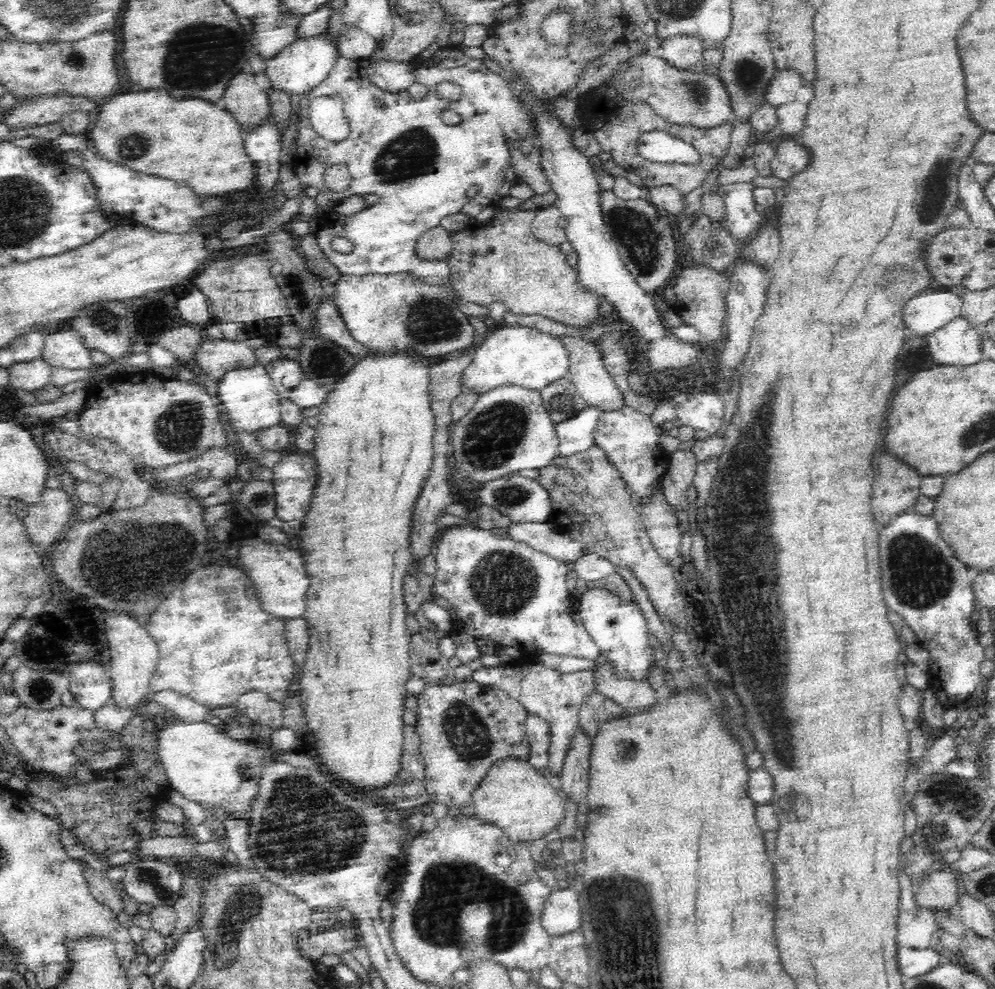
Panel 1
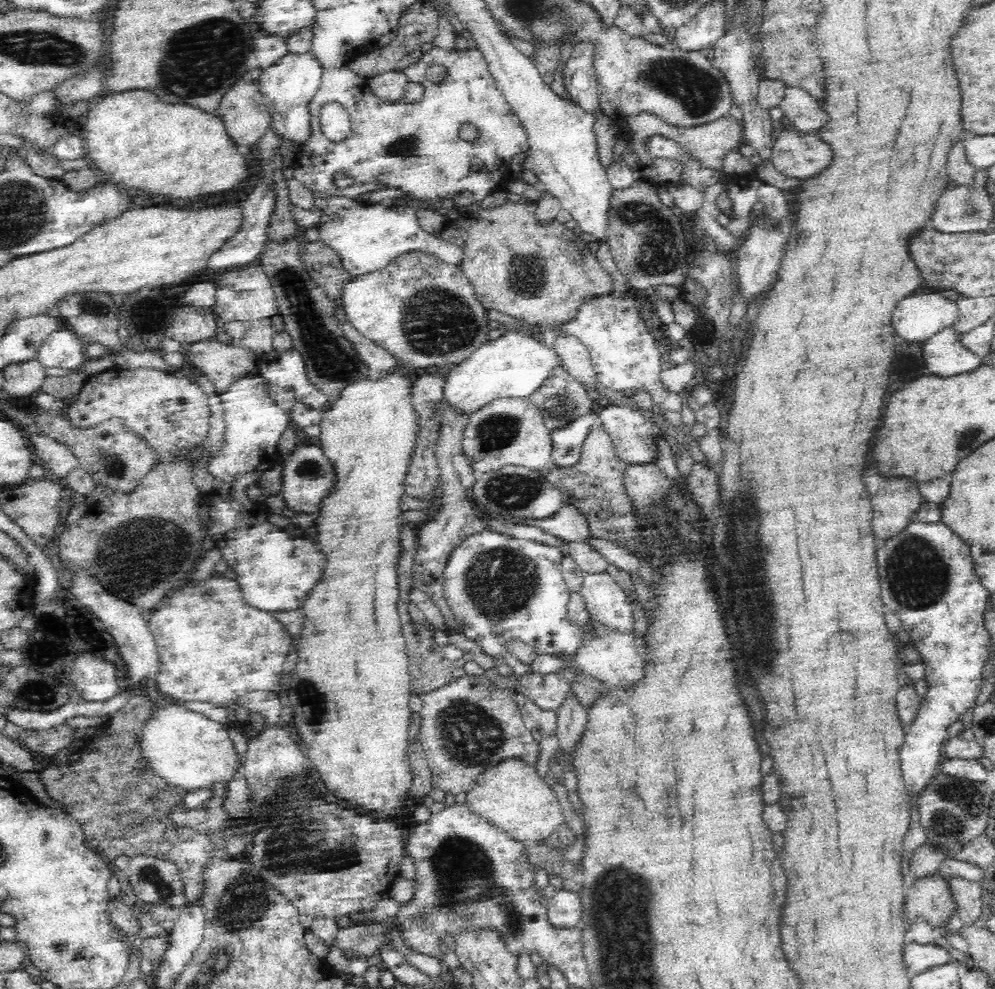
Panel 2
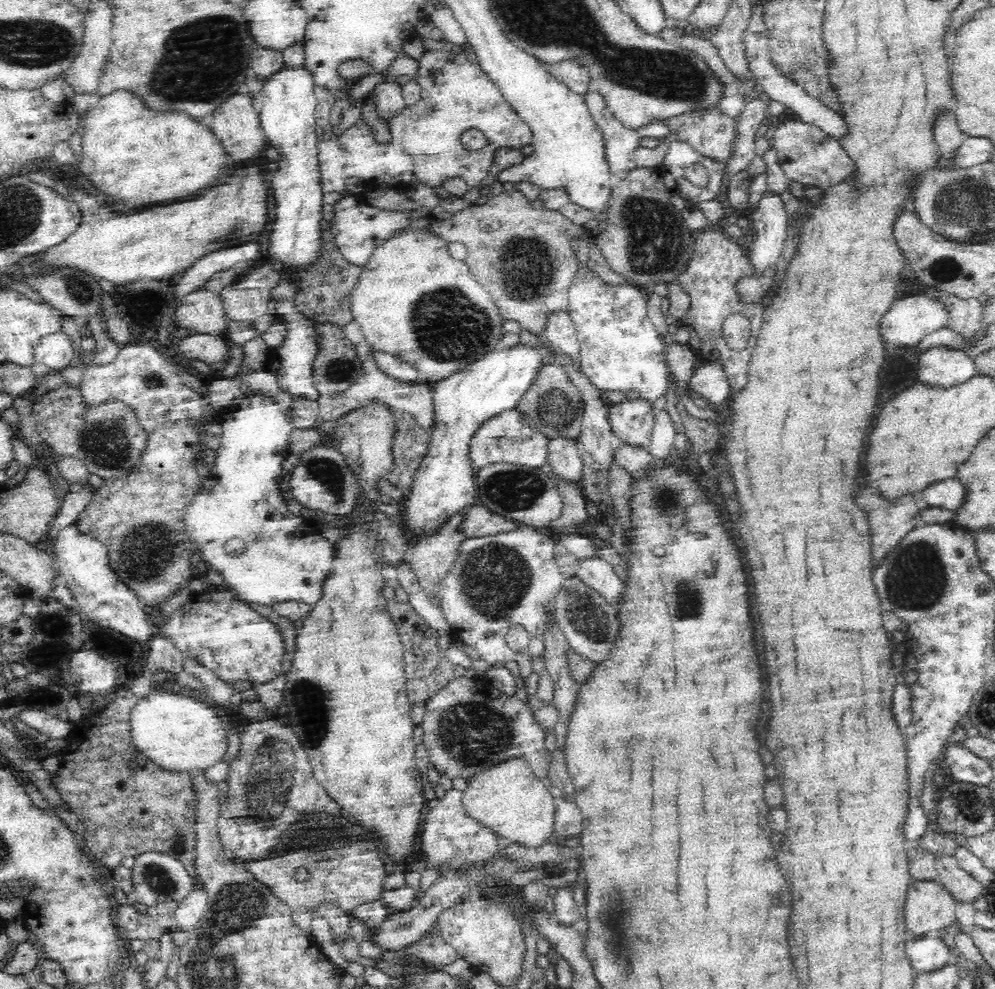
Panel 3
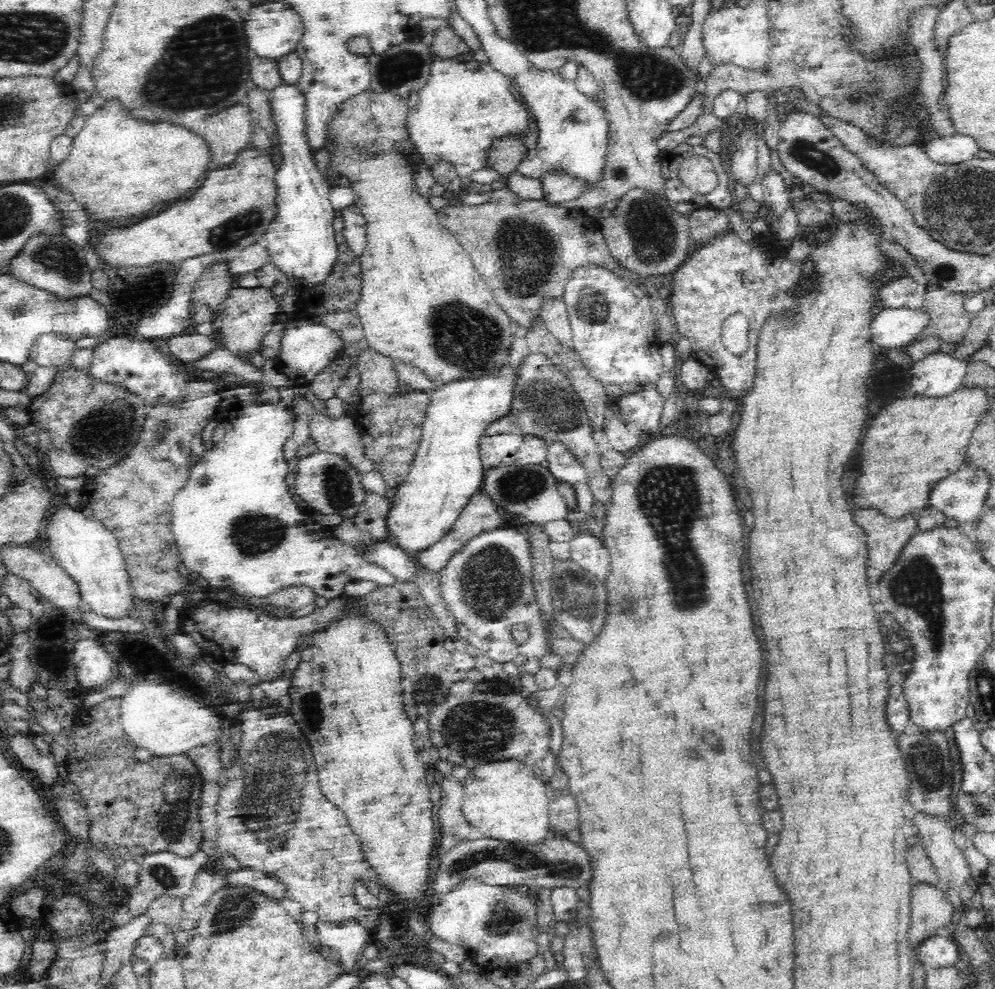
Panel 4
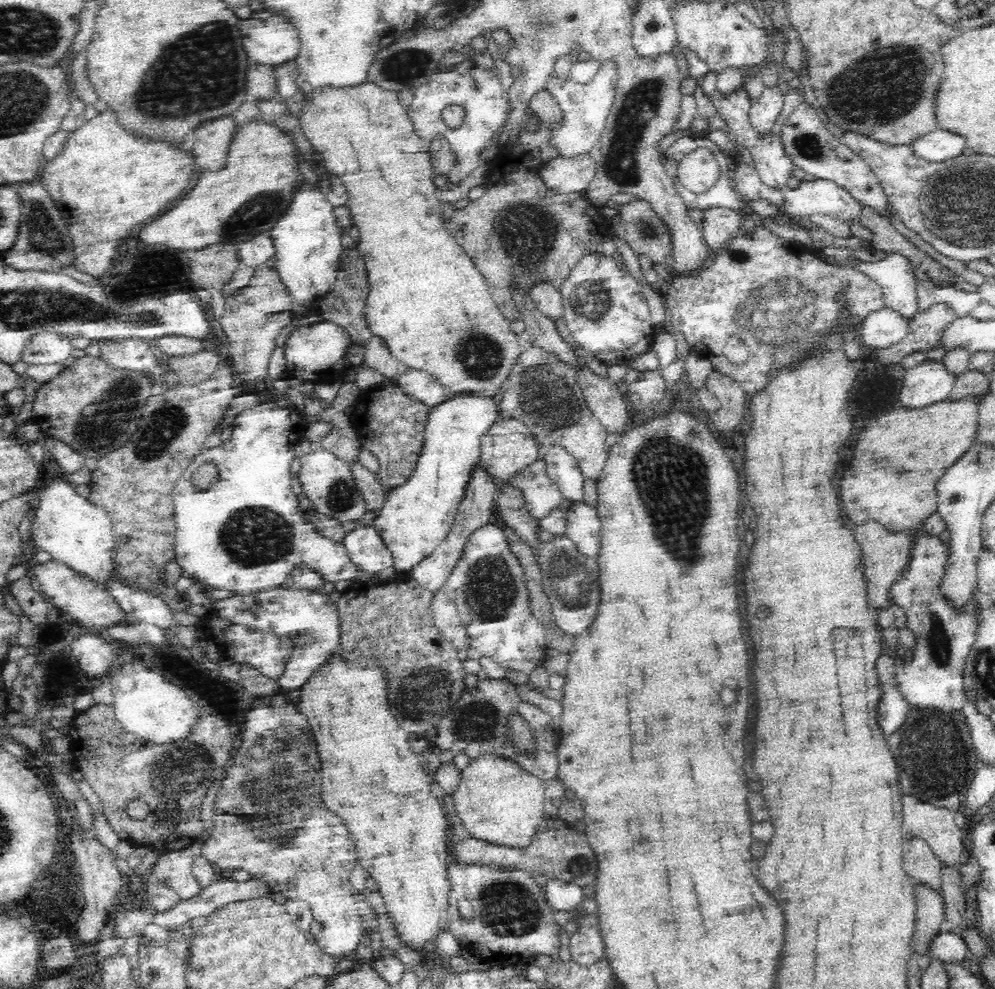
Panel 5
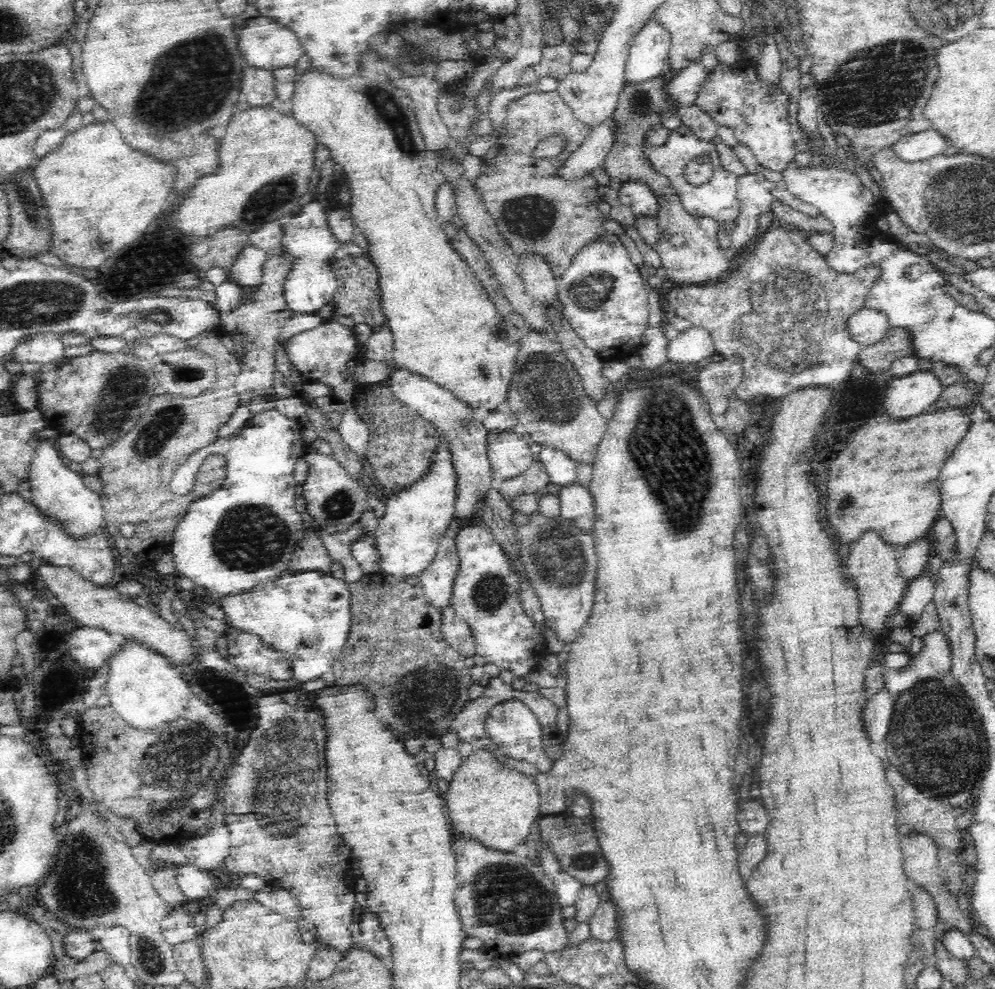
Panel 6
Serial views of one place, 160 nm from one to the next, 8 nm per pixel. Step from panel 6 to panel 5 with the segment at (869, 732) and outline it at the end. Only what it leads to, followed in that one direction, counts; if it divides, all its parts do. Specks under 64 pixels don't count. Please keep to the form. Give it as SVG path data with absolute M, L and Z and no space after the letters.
M896 684L882 686L884 692L878 702L878 726L886 738L894 734L900 728L900 724L904 724L904 718L911 706L901 692L896 690L896 686Z

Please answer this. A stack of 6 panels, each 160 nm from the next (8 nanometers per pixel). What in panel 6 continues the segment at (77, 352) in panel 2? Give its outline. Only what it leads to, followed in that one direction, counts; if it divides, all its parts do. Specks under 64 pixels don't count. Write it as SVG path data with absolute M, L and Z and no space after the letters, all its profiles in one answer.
M38 333L25 336L16 348L13 348L12 354L14 359L22 364L36 362L43 365L64 357L64 349L61 336L56 333Z

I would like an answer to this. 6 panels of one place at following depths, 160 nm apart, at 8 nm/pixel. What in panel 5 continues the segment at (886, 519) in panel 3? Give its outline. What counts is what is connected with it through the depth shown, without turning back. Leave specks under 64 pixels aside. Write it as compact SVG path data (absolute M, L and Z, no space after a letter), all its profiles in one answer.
M874 520L854 528L856 545L861 552L862 563L864 563L864 582L867 588L867 602L873 612L892 606L891 601L892 584L896 584L902 576L905 568L911 562L910 556L913 548L914 535L910 533L890 533L884 530L882 524L876 524Z

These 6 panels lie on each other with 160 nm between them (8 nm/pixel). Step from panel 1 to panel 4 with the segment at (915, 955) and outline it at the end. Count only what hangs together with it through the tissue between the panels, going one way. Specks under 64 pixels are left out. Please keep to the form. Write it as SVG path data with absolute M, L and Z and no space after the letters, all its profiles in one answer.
M934 935L924 940L916 948L917 960L922 961L928 969L934 967L952 967L960 960L960 946L950 936Z

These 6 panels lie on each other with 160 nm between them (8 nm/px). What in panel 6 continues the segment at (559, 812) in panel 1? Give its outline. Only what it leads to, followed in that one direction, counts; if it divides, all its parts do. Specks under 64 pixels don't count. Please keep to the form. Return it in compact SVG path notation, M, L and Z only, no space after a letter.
M484 749L474 750L461 760L442 798L446 800L448 818L456 832L474 836L486 848L500 852L512 852L522 844L530 834L532 823L541 816L541 798L535 778L508 768Z

